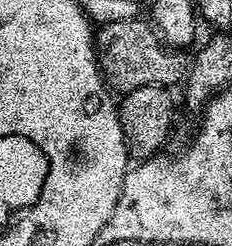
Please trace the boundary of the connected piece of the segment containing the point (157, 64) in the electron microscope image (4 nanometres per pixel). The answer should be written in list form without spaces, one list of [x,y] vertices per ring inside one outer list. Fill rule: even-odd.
[[[138,16],[131,20],[119,20],[115,24],[98,25],[95,30],[95,49],[102,75],[106,83],[121,96],[144,85],[173,88],[187,74],[187,58],[181,55],[184,53],[166,46],[156,29],[146,19],[145,23],[143,18]]]

